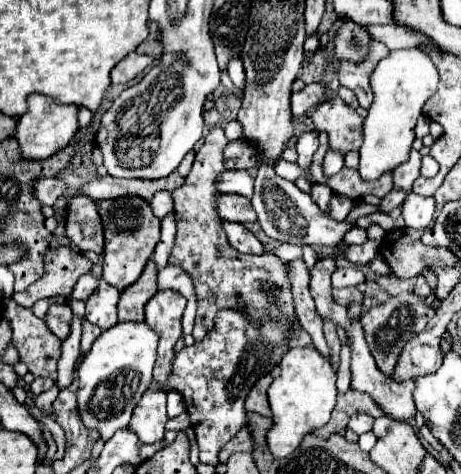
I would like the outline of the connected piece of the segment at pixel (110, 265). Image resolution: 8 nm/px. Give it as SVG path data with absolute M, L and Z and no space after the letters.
M114 198L96 202L98 214L104 226L104 264L102 278L124 290L142 274L148 258L154 252L154 246L160 240L160 220L154 216L152 206L144 202L144 198Z

